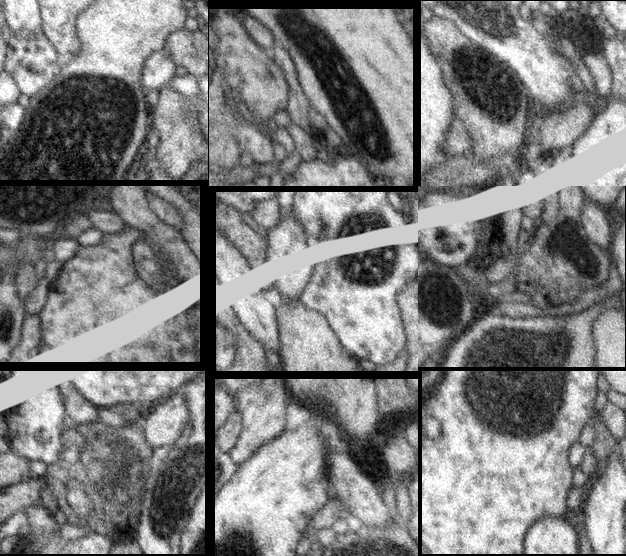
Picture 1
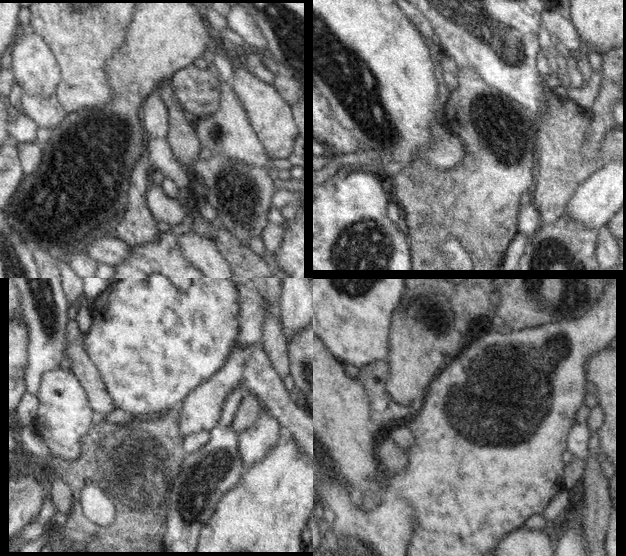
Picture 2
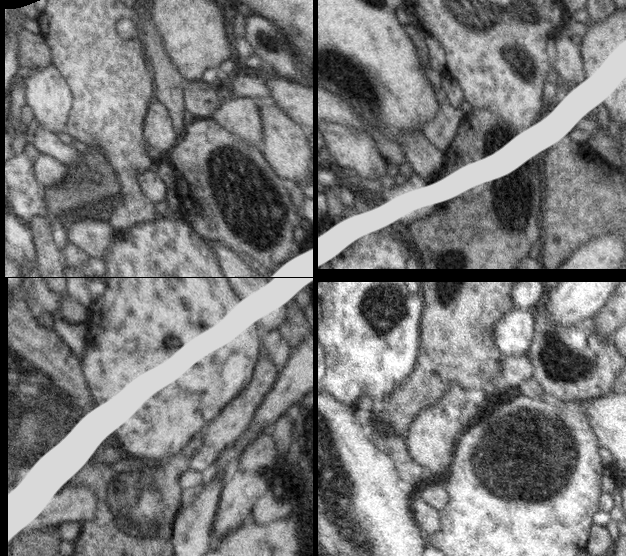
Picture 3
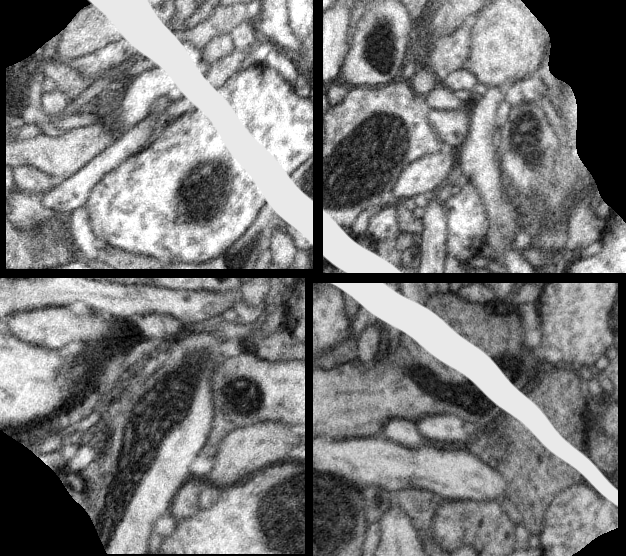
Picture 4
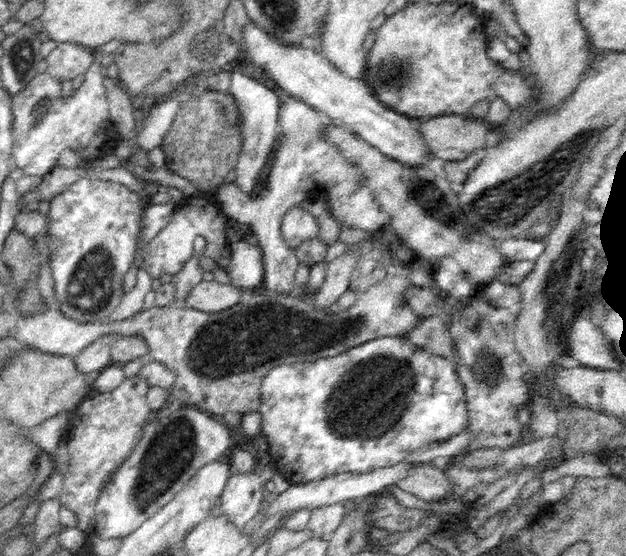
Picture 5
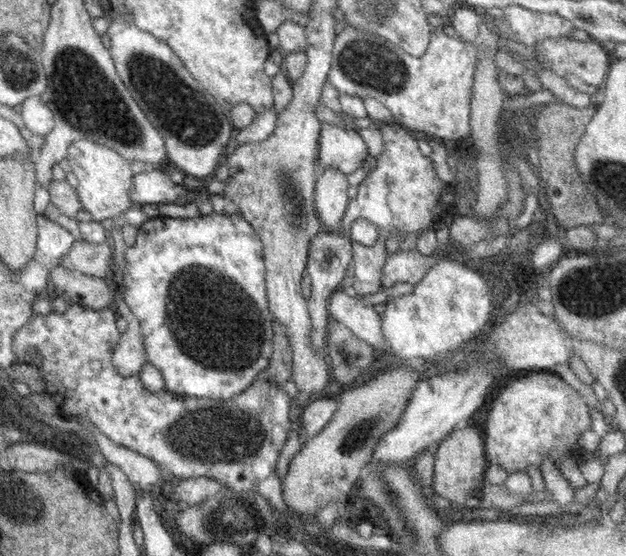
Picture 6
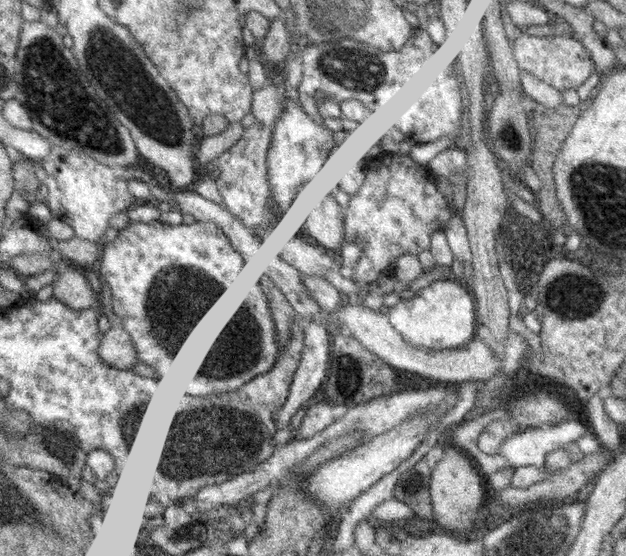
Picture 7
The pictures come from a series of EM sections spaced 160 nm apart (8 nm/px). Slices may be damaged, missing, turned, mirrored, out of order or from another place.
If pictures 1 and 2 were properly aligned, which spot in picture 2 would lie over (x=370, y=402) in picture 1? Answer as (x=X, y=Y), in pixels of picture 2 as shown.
(x=352, y=402)

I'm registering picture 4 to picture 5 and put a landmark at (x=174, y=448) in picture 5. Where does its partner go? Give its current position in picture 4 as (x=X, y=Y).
(x=378, y=55)

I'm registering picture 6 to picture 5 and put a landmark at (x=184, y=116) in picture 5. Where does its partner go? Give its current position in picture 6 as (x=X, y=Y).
(x=512, y=172)

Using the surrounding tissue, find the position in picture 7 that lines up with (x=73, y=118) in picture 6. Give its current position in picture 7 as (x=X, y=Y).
(x=42, y=116)

